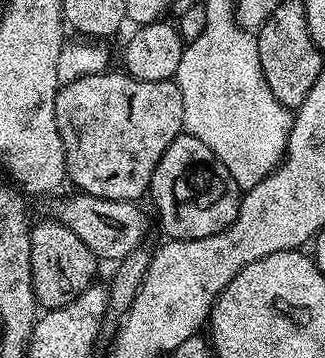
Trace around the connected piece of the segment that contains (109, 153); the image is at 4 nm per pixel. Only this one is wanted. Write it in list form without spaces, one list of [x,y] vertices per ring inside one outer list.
[[[107,70],[102,73],[92,74],[90,77],[76,78],[67,84],[59,87],[56,94],[56,114],[54,115],[56,126],[60,130],[60,138],[64,146],[64,158],[66,159],[66,175],[69,183],[74,183],[79,193],[87,196],[95,196],[96,198],[112,198],[113,200],[132,200],[141,201],[141,196],[147,195],[150,179],[156,170],[156,166],[160,162],[160,158],[164,154],[164,150],[168,150],[168,146],[172,146],[172,142],[177,136],[183,135],[184,129],[184,98],[180,98],[180,86],[174,80],[161,80],[160,82],[148,82],[147,80],[137,80],[136,77],[127,74],[125,71]]]

